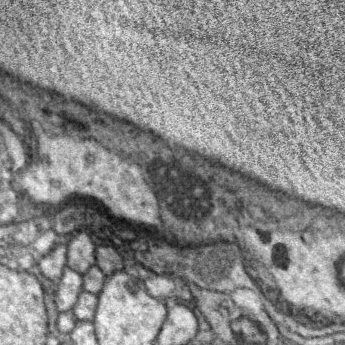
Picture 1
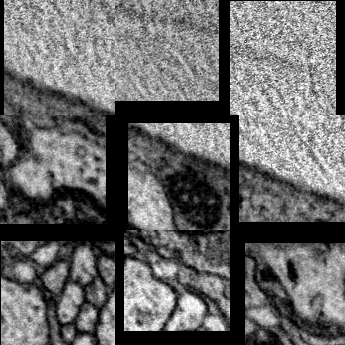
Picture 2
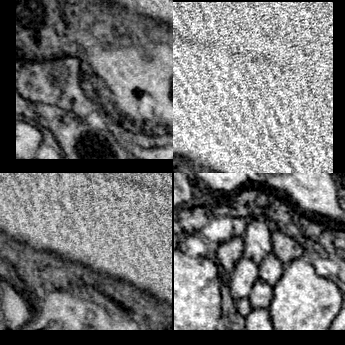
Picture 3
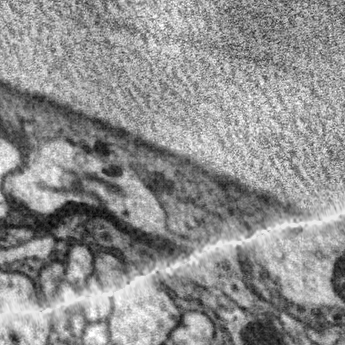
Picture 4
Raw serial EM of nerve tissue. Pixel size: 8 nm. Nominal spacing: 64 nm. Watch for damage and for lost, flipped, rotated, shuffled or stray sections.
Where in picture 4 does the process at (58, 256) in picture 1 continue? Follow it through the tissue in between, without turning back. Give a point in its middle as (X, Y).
(51, 276)

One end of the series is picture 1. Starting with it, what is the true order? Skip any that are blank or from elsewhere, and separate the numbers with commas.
1, 2, 3, 4

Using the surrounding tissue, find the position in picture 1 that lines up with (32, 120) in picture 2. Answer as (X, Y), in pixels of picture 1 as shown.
(42, 127)

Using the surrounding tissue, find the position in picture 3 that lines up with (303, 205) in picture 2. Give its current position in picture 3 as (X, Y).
(137, 26)

